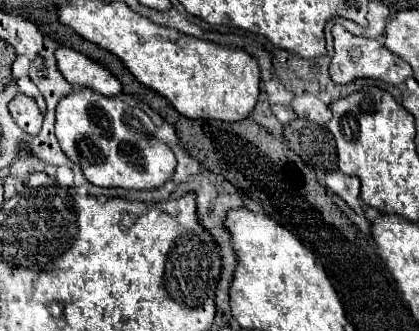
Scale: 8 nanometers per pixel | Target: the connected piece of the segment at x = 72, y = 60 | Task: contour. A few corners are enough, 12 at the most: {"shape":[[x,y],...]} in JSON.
{"shape":[[70,47],[56,51],[60,73],[74,87],[106,97],[120,81],[98,61]]}

